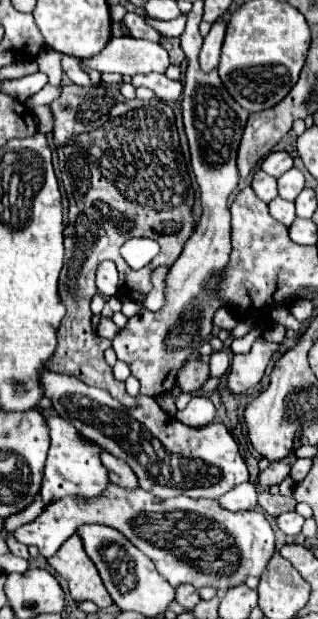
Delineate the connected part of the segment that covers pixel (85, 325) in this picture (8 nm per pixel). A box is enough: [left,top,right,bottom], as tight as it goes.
[46,84,196,408]

